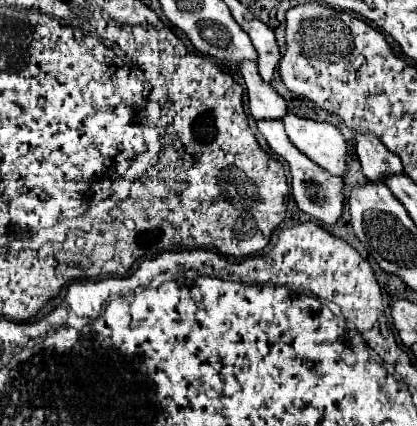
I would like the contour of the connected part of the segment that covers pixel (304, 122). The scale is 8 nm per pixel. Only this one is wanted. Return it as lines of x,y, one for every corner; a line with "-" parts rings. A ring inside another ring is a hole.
287,113
281,123
289,141
305,153
319,167
327,169
333,175
345,175
345,155
347,145
345,137
337,127
325,121
301,119
293,113

